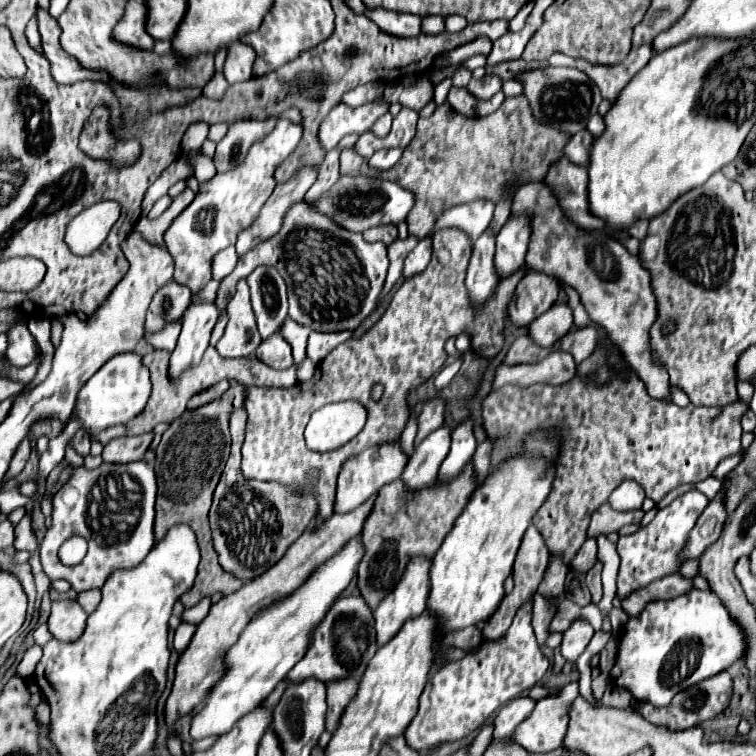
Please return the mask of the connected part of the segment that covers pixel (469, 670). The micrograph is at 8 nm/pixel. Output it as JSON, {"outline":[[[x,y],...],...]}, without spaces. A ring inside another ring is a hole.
{"outline":[[[527,600],[515,614],[507,634],[493,642],[483,642],[475,652],[457,662],[449,662],[429,676],[421,694],[419,712],[405,730],[411,748],[425,752],[437,744],[461,740],[477,732],[491,714],[495,714],[507,700],[533,688],[549,668],[549,660],[539,650],[531,626],[533,600]]]}

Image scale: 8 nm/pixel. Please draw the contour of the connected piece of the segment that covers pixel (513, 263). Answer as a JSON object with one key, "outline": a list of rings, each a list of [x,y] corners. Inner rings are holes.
{"outline":[[[511,218],[497,234],[495,272],[499,278],[507,278],[525,266],[529,242],[529,218]]]}

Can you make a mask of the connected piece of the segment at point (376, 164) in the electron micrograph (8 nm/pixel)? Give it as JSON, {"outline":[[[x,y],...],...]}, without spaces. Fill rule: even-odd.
{"outline":[[[383,148],[383,150],[379,150],[379,152],[375,152],[371,156],[371,168],[375,168],[375,170],[391,170],[399,162],[401,154],[403,154],[401,148]]]}

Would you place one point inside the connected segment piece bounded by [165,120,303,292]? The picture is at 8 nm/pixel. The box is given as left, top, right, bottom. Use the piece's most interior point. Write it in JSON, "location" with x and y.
{"location":[229,202]}

